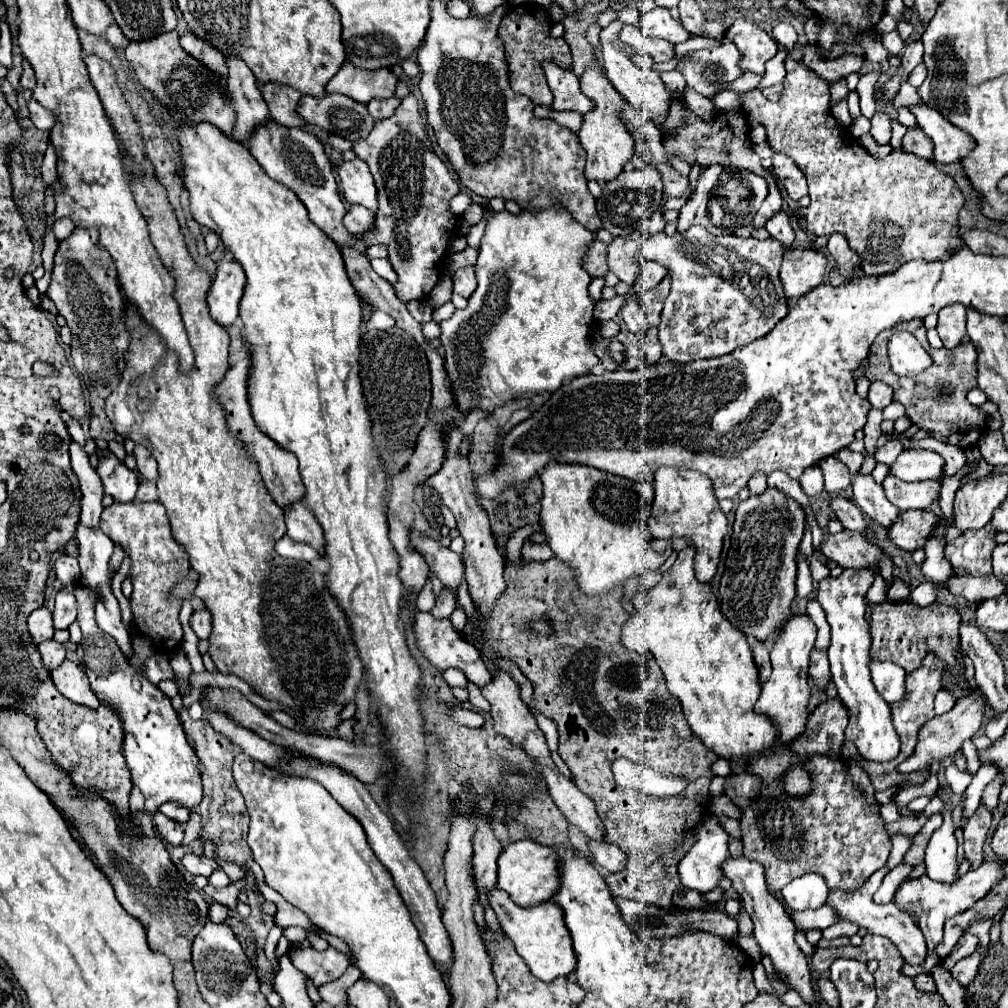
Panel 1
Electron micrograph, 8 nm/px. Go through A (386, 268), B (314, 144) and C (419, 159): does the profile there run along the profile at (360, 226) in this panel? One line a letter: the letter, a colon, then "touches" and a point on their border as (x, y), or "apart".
A: apart
B: touches (346, 227)
C: touches (372, 227)

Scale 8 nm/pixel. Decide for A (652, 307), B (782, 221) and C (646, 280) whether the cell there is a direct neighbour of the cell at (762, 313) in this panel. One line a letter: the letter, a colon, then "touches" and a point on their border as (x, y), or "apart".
A: touches (665, 299)
B: touches (778, 241)
C: touches (658, 263)

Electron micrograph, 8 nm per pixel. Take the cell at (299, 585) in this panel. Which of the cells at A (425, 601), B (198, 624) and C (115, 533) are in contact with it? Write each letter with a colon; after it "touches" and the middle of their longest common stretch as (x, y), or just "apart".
A: apart
B: touches (210, 620)
C: touches (173, 534)

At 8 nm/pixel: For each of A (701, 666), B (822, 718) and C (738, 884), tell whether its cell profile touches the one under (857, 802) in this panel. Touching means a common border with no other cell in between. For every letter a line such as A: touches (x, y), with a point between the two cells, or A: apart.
A: touches (760, 753)
B: touches (812, 753)
C: touches (765, 873)

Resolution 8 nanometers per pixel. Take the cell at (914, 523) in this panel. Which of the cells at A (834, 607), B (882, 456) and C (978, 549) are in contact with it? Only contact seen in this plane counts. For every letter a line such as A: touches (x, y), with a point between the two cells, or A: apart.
A: apart
B: apart
C: apart

